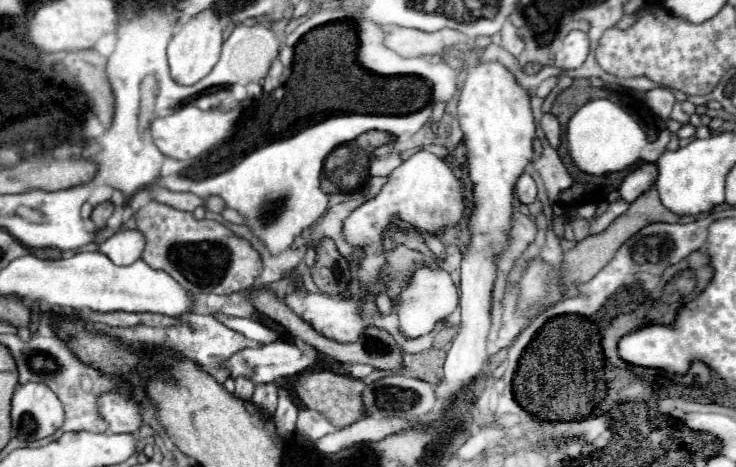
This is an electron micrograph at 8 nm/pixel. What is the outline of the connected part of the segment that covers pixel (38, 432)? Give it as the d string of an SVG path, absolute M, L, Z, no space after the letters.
M40 382L20 384L12 398L12 434L22 442L52 436L64 422L58 396Z

